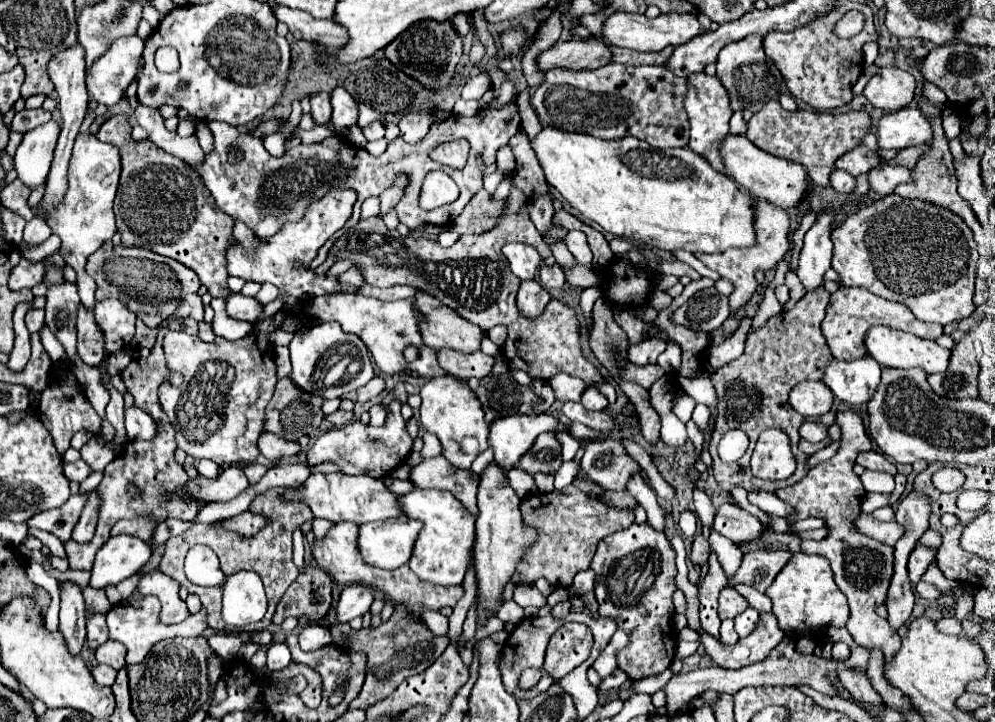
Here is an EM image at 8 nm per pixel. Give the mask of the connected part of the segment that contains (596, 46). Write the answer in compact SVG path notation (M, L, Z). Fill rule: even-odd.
M573 38L569 42L557 42L549 50L545 50L537 62L541 70L551 68L571 68L571 70L583 70L583 68L599 68L613 60L611 48L601 40L583 40Z

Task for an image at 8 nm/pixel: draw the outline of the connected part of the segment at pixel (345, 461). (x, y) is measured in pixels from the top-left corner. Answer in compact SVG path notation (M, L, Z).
M393 398L387 406L387 420L383 426L363 424L361 420L353 420L343 428L331 428L321 434L315 444L307 450L309 466L321 462L333 462L345 474L365 474L369 478L387 478L399 464L407 460L413 448L413 438L405 430L405 420L401 416L401 402Z

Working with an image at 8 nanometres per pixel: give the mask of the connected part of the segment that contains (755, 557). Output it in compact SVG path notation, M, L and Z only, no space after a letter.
M755 550L755 552L747 552L743 556L739 572L735 574L733 580L729 580L727 586L743 582L743 584L749 584L749 586L757 588L759 592L765 592L773 584L775 576L789 562L791 556L793 556L793 552L789 552L789 550Z

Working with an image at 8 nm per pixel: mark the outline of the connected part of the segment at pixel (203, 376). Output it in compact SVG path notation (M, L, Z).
M265 318L265 320L255 322L255 324L253 324L253 330L251 330L245 338L235 340L235 342L225 340L225 338L215 338L213 342L203 342L199 336L189 336L189 334L185 334L185 332L167 332L167 334L165 334L163 348L165 348L167 366L173 368L173 370L177 370L177 372L181 372L185 380L183 380L181 386L173 386L173 384L169 382L169 378L167 378L167 380L161 384L161 388L159 388L159 400L161 400L161 406L163 406L165 414L169 416L171 426L173 426L175 432L177 432L177 434L175 434L177 446L179 446L181 450L185 450L187 454L191 454L195 460L209 458L209 460L213 460L213 462L217 462L217 464L221 464L221 466L245 466L245 464L251 464L251 462L255 462L255 460L259 458L261 452L259 452L259 448L257 448L257 440L259 440L259 436L265 432L265 408L267 408L267 404L269 404L269 400L271 400L271 396L273 396L275 384L277 384L277 364L275 364L275 358L273 358L273 348L269 346L267 338L269 338L269 334L273 334L273 332L277 332L277 330L279 330L279 328L275 326L275 320L273 320L273 318Z

